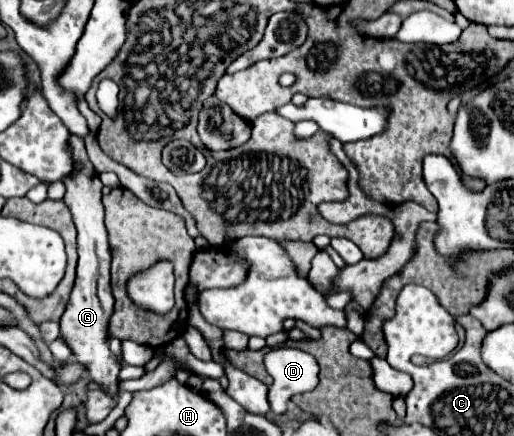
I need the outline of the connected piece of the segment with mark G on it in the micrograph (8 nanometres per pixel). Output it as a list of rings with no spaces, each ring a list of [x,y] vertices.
[[[70,135],[70,153],[72,153],[72,171],[62,179],[66,185],[64,203],[74,215],[77,233],[78,262],[76,268],[76,285],[72,289],[68,307],[60,319],[60,335],[66,339],[66,345],[72,349],[74,359],[86,365],[94,383],[110,395],[118,397],[118,371],[120,365],[112,351],[108,349],[108,319],[112,315],[114,297],[110,291],[110,245],[108,233],[104,227],[104,205],[102,205],[102,183],[94,165],[90,163],[84,141],[80,137]]]

